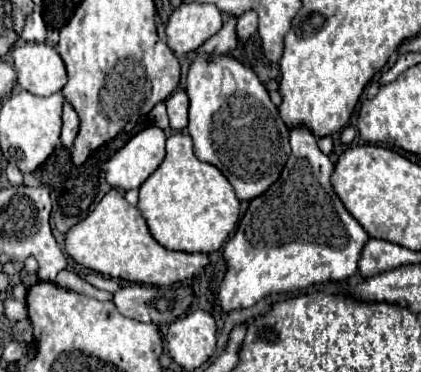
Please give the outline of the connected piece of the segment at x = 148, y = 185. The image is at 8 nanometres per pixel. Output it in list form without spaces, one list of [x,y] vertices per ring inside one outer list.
[[[174,133],[166,139],[166,157],[142,183],[138,209],[152,237],[162,247],[188,253],[212,253],[218,251],[234,231],[240,219],[240,201],[222,171],[200,161],[192,147],[192,137],[186,133]]]

